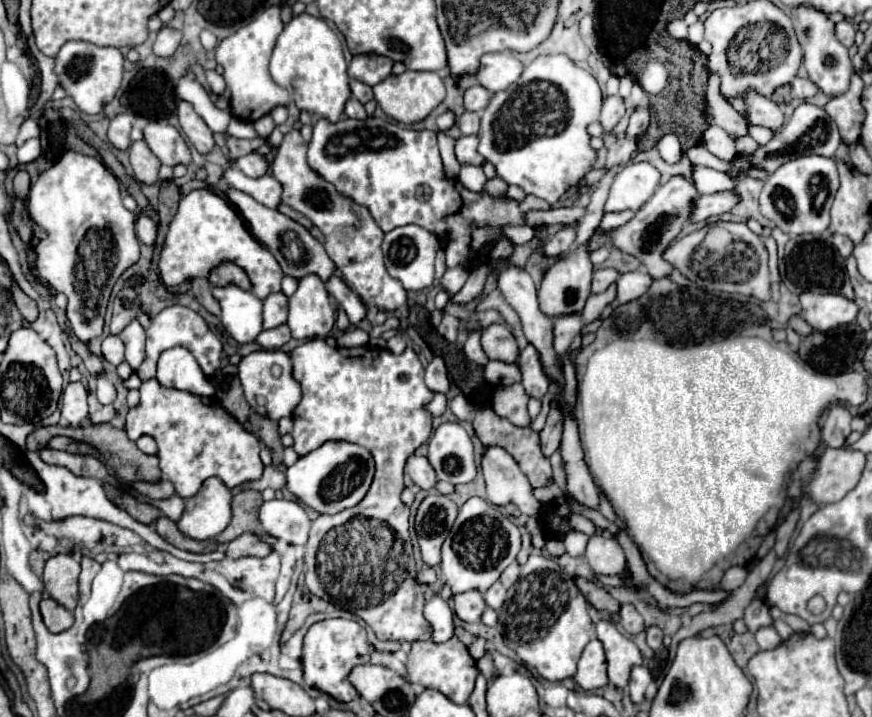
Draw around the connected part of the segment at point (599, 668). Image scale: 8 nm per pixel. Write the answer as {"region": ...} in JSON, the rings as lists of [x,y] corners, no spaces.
{"region":[[[592,637],[590,643],[584,647],[584,653],[578,661],[578,671],[574,675],[574,681],[586,691],[608,685],[606,657],[604,657],[602,643],[596,637]]]}

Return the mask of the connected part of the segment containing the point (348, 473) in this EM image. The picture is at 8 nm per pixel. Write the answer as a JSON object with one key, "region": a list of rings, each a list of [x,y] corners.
{"region":[[[328,441],[316,451],[300,457],[292,467],[286,469],[288,479],[286,487],[310,509],[334,515],[348,507],[358,505],[364,499],[372,483],[372,475],[374,475],[374,461],[364,447],[344,441]]]}

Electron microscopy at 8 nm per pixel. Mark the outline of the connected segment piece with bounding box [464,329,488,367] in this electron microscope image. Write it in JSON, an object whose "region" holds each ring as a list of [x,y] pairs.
{"region":[[[480,329],[468,335],[466,345],[464,345],[464,353],[466,353],[466,357],[468,357],[470,361],[474,361],[476,365],[482,365],[482,367],[484,367],[484,365],[488,363],[488,357],[484,355],[482,345],[480,345]]]}

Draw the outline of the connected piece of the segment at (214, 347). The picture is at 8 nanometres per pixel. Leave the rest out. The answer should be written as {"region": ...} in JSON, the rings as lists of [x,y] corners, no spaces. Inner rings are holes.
{"region":[[[172,305],[172,307],[166,307],[164,311],[160,311],[156,317],[152,317],[150,321],[150,327],[146,329],[146,359],[144,363],[138,367],[136,375],[142,379],[142,381],[148,381],[152,377],[156,377],[156,363],[158,363],[158,357],[162,351],[166,349],[172,349],[176,345],[180,347],[186,347],[200,363],[202,371],[206,373],[206,377],[212,377],[216,373],[216,369],[220,367],[220,357],[222,357],[222,341],[208,329],[206,321],[192,309],[188,307],[182,307],[182,305]]]}

